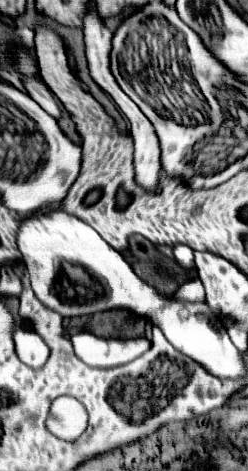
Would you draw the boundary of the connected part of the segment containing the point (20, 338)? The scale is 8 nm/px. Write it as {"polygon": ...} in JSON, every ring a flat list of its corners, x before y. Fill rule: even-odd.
{"polygon":[[24,327,16,331,16,347,18,347,20,361,34,369,42,367,46,363,46,357,50,355,50,349,42,341,42,337,36,331,24,329]]}

